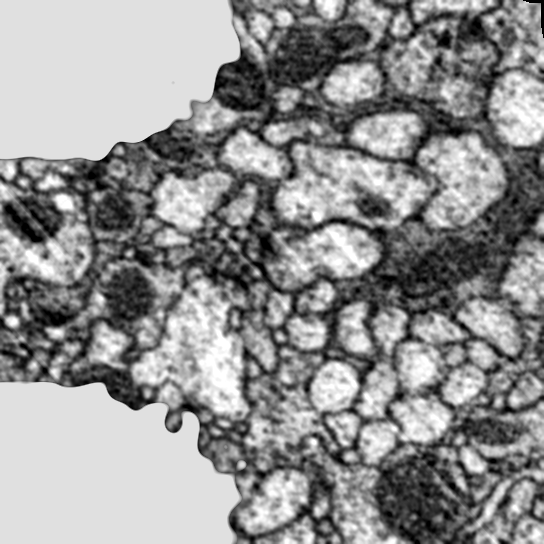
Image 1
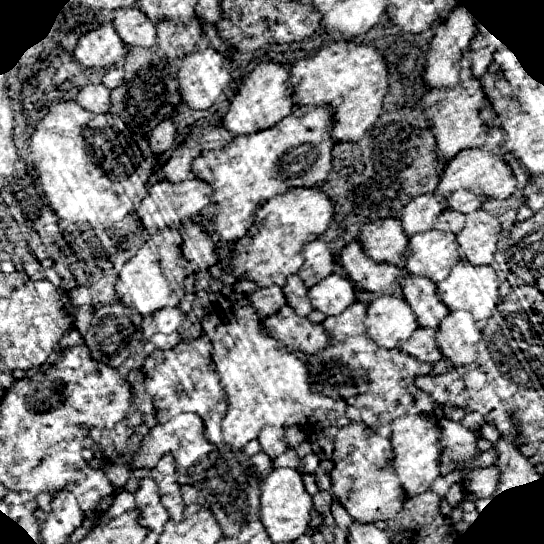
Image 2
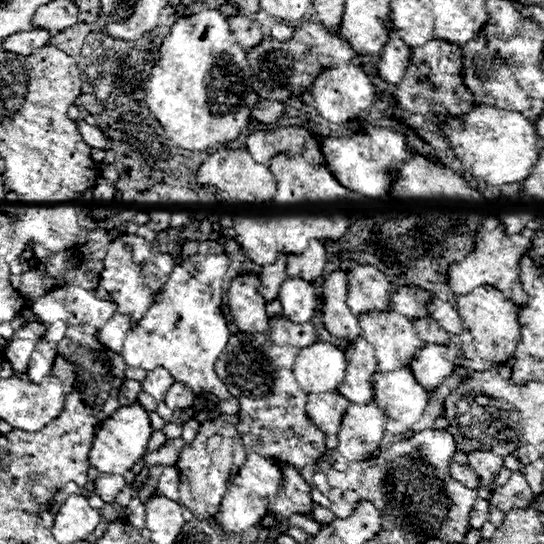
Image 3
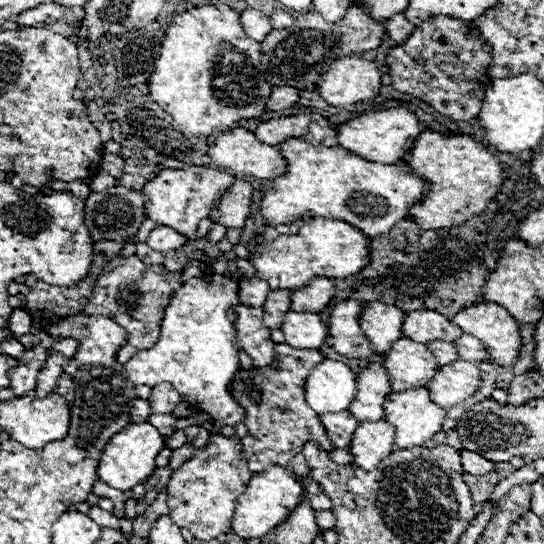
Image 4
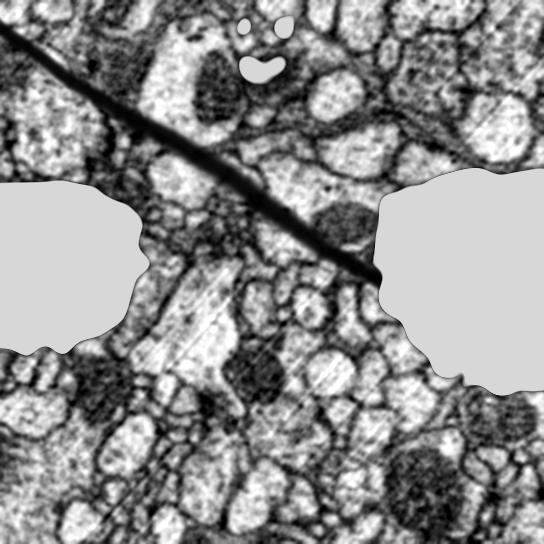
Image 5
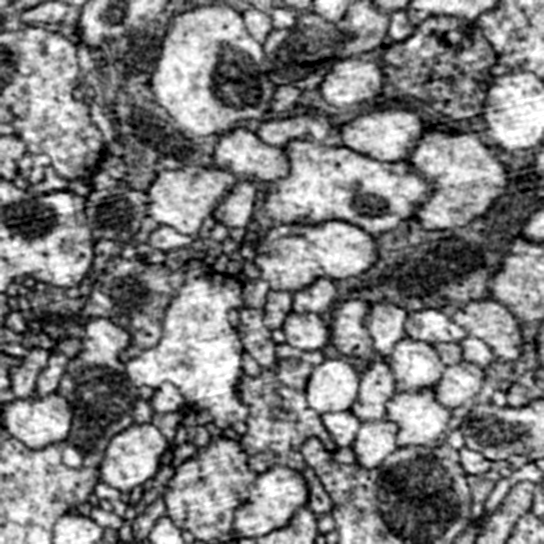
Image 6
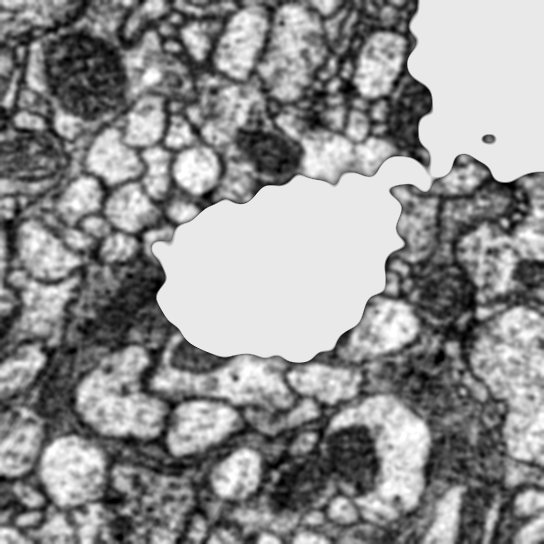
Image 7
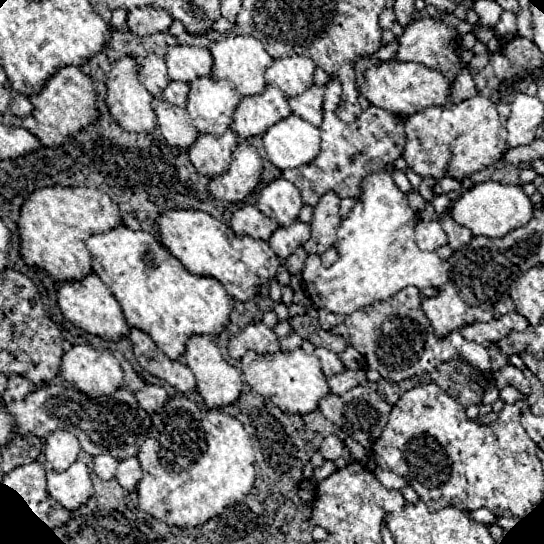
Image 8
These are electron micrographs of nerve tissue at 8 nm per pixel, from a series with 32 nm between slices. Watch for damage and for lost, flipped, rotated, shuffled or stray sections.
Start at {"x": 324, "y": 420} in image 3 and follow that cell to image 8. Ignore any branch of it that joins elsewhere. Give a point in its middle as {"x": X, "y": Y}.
{"x": 308, "y": 106}

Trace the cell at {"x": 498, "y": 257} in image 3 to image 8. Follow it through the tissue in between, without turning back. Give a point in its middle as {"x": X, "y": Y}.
{"x": 66, "y": 102}

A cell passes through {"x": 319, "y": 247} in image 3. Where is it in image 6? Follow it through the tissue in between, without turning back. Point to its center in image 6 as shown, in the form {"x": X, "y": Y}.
{"x": 322, "y": 294}

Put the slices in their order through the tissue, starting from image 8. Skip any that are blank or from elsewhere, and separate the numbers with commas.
8, 1, 6, 4, 2, 7, 5, 3

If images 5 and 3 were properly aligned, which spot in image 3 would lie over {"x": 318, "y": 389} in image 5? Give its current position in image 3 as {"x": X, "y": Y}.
{"x": 310, "y": 384}

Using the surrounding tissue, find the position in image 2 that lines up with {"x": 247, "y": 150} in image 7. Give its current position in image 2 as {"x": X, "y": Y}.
{"x": 354, "y": 366}

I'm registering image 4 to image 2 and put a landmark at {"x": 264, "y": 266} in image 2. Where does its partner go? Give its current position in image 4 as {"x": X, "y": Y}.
{"x": 270, "y": 262}

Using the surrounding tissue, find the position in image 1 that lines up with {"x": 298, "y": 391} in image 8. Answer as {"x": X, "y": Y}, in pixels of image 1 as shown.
{"x": 178, "y": 194}

